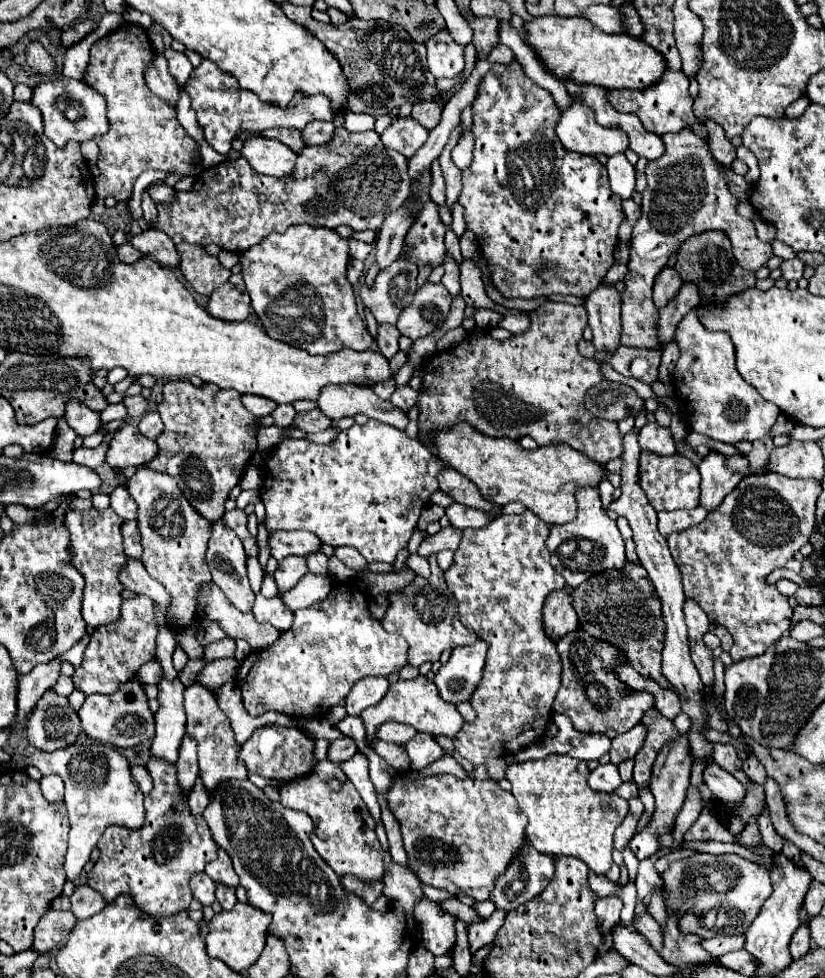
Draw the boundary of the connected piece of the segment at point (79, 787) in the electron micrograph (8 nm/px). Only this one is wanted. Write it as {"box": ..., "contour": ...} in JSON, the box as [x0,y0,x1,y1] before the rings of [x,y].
{"box":[27,743,143,871],"contour":[[[75,743],[51,753],[35,751],[31,757],[27,757],[27,763],[37,767],[43,775],[59,775],[65,783],[65,805],[71,821],[69,855],[73,855],[65,857],[65,867],[73,867],[73,871],[83,867],[107,825],[123,825],[129,829],[139,829],[143,825],[143,793],[131,777],[127,759],[117,753],[117,749],[99,743]]]}

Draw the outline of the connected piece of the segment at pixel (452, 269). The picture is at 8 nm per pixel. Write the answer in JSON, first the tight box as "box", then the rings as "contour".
{"box":[441,253,461,297],"contour":[[[449,253],[445,255],[445,275],[443,275],[441,283],[447,287],[451,297],[457,297],[461,293],[461,287],[459,287],[459,263]]]}

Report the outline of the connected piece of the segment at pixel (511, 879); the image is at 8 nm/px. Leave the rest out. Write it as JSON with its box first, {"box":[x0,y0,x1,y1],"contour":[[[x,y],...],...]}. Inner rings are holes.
{"box":[491,837,555,911],"contour":[[[523,837],[519,855],[513,857],[513,863],[509,863],[505,873],[499,875],[491,899],[505,911],[517,909],[549,885],[555,871],[553,863],[553,857],[533,851],[533,845]]]}

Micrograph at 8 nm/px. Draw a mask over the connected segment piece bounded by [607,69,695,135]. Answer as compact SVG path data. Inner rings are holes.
M665 71L661 83L653 83L653 87L645 87L645 91L609 91L607 89L607 103L621 113L633 113L641 119L647 131L657 135L665 133L679 133L685 127L695 123L693 115L693 97L689 95L689 77L683 71Z

